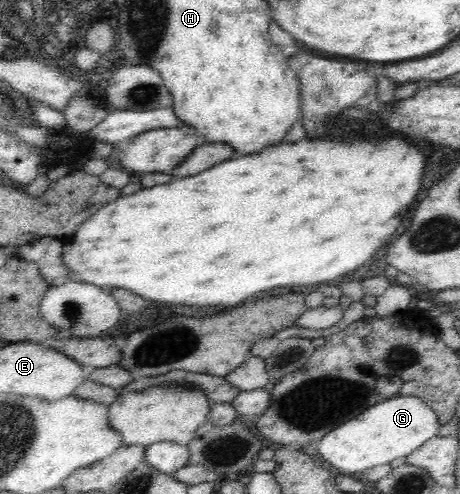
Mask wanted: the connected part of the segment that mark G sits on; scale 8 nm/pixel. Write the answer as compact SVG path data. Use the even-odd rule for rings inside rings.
M399 395L372 405L355 419L342 423L319 440L317 457L341 475L359 475L376 465L391 464L409 456L426 441L438 435L440 428L436 412L419 396Z

